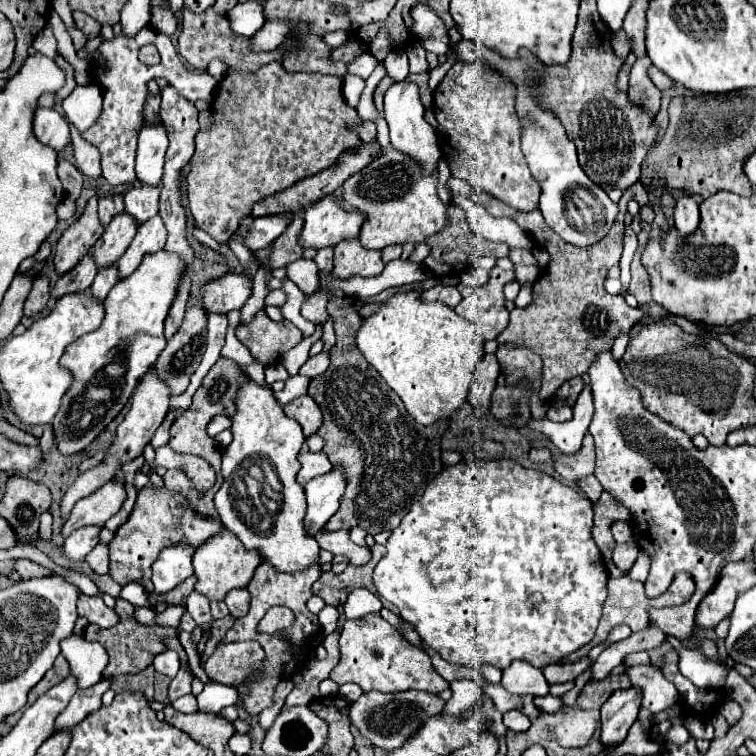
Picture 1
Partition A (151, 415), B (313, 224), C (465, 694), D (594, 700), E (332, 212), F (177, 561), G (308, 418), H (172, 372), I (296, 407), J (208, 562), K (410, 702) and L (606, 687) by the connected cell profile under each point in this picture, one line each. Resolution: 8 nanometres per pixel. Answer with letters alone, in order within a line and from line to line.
A
B E
C
D L
F
G I
H
J
K

